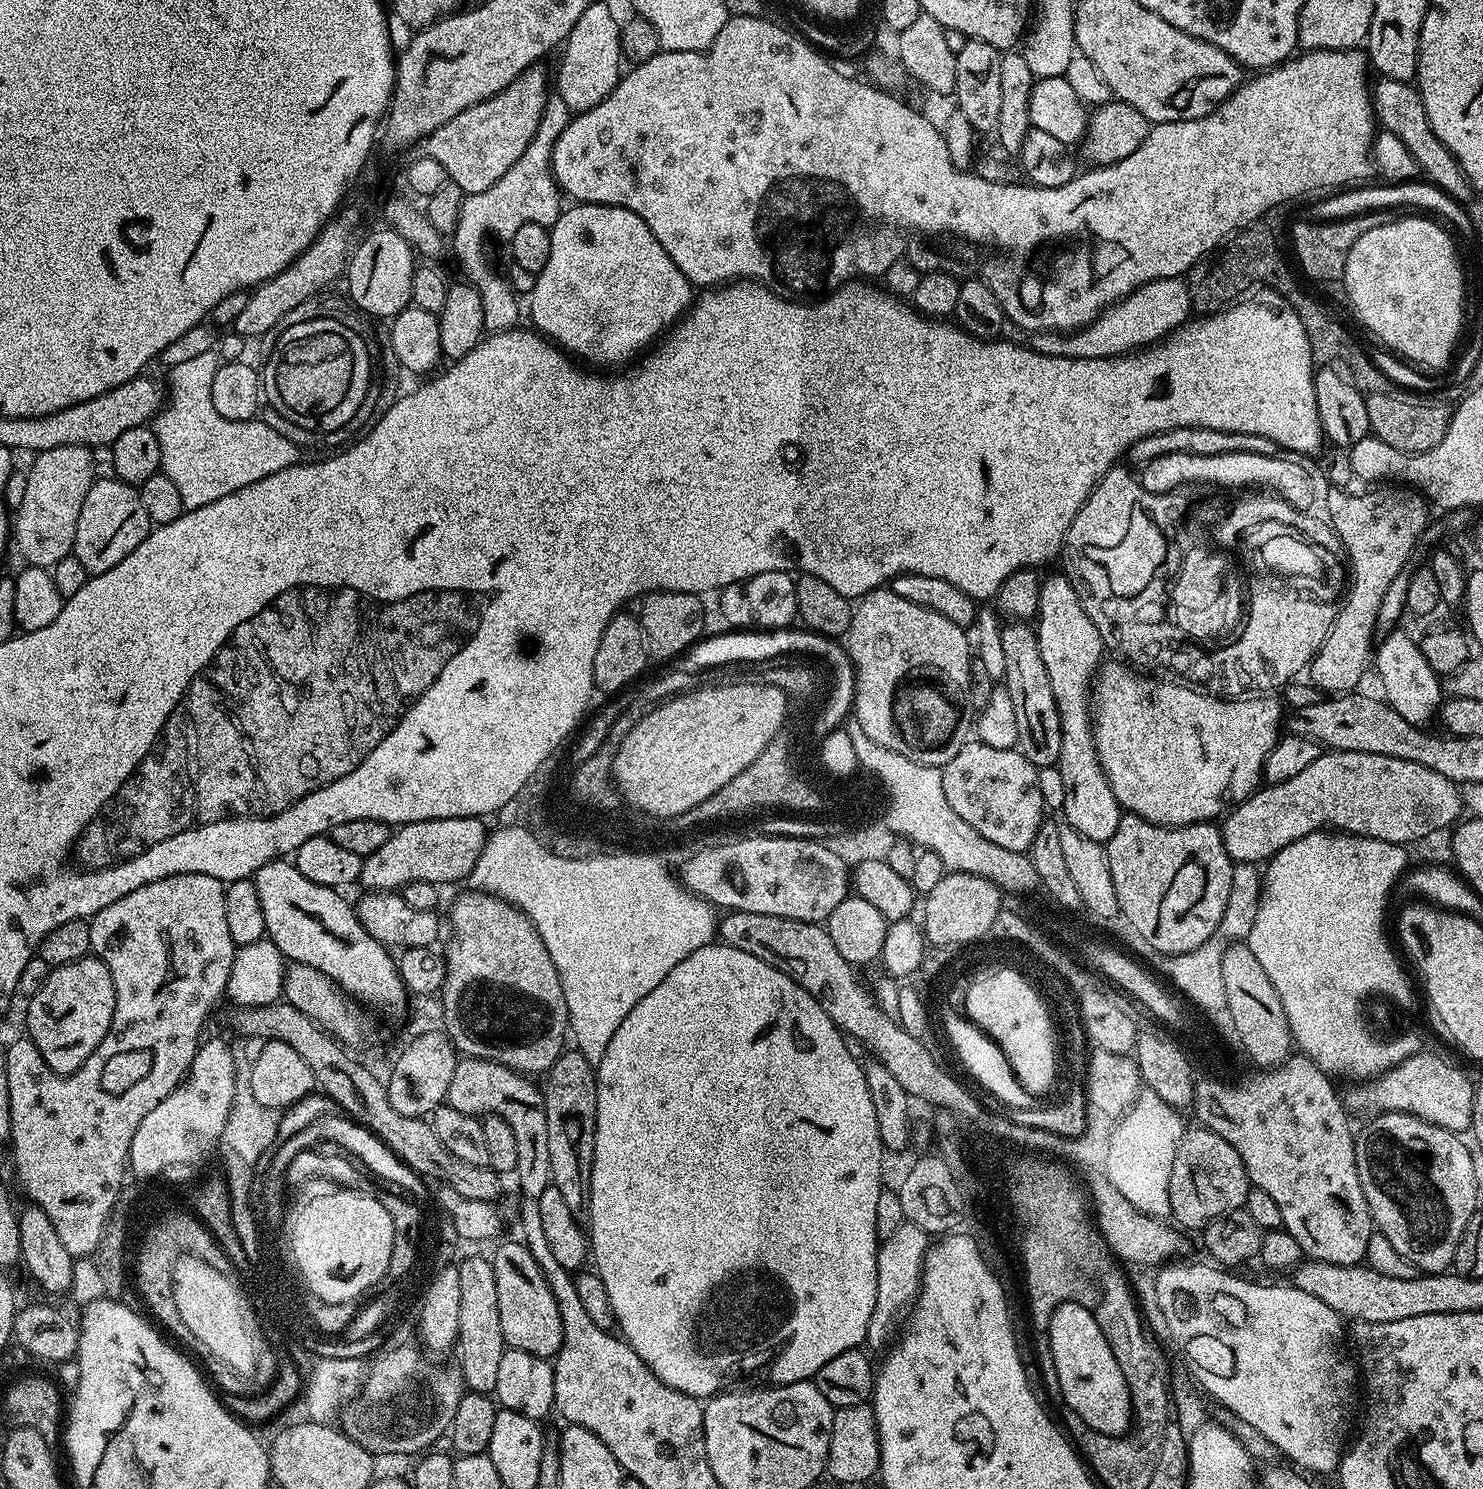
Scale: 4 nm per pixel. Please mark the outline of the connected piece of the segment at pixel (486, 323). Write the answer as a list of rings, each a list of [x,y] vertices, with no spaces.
[[[556,92],[549,93],[538,130],[518,161],[489,190],[467,193],[462,202],[458,226],[452,235],[454,254],[465,274],[463,277],[473,282],[482,298],[483,326],[487,333],[508,331],[519,323],[520,316],[517,295],[512,291],[508,280],[501,273],[496,274],[486,254],[484,246],[488,232],[504,242],[510,242],[518,226],[525,220],[547,228],[557,221],[562,211],[562,196],[552,176],[553,146],[571,117],[572,111],[560,95]]]

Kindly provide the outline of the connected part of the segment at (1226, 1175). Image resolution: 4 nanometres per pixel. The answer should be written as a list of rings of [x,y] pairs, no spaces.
[[[1189,1127],[1179,1140],[1178,1150],[1174,1150],[1174,1166],[1170,1166],[1171,1219],[1184,1230],[1202,1230],[1214,1222],[1214,1218],[1244,1207],[1246,1194],[1251,1188],[1251,1180],[1246,1174],[1246,1166],[1242,1166],[1242,1158],[1238,1158],[1238,1150],[1209,1128],[1195,1127]]]

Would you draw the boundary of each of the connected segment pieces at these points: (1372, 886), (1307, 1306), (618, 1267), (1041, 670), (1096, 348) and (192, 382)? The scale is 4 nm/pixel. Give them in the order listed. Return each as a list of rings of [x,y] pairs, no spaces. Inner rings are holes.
[[[1321,830],[1298,838],[1298,842],[1290,842],[1290,846],[1267,861],[1268,873],[1266,870],[1262,876],[1263,892],[1253,929],[1246,939],[1247,946],[1254,958],[1258,958],[1258,966],[1266,970],[1270,982],[1274,982],[1278,998],[1282,998],[1282,1010],[1286,1010],[1295,1047],[1333,1078],[1378,1077],[1422,1048],[1422,1036],[1404,1036],[1404,1040],[1392,1039],[1391,1042],[1377,1040],[1360,1012],[1360,1000],[1364,1000],[1368,992],[1392,992],[1392,996],[1400,996],[1400,1000],[1414,999],[1414,992],[1408,989],[1408,980],[1384,937],[1388,891],[1409,867],[1404,852],[1407,851],[1403,844],[1353,836],[1339,830]]]
[[[1169,1262],[1159,1269],[1160,1272],[1156,1276],[1156,1304],[1155,1307],[1159,1312],[1163,1314],[1168,1323],[1168,1332],[1170,1336],[1173,1336],[1178,1343],[1184,1344],[1184,1348],[1189,1352],[1190,1355],[1196,1356],[1196,1364],[1200,1369],[1196,1372],[1196,1380],[1217,1400],[1217,1405],[1220,1408],[1229,1408],[1238,1418],[1244,1418],[1246,1422],[1250,1422],[1250,1426],[1254,1426],[1254,1430],[1258,1430],[1266,1438],[1270,1438],[1270,1442],[1274,1442],[1277,1453],[1289,1456],[1295,1465],[1298,1465],[1301,1469],[1309,1470],[1310,1468],[1314,1472],[1332,1472],[1335,1473],[1340,1467],[1340,1458],[1344,1455],[1346,1451],[1346,1443],[1344,1444],[1344,1439],[1348,1436],[1348,1431],[1352,1428],[1352,1411],[1356,1408],[1356,1380],[1358,1384],[1358,1368],[1354,1363],[1353,1357],[1350,1355],[1348,1357],[1348,1352],[1344,1349],[1344,1340],[1346,1344],[1346,1324],[1342,1317],[1339,1316],[1334,1310],[1330,1310],[1330,1306],[1326,1306],[1326,1302],[1322,1302],[1322,1298],[1314,1298],[1314,1294],[1306,1294],[1306,1290],[1298,1290],[1292,1287],[1291,1283],[1284,1282],[1284,1284],[1251,1284],[1248,1280],[1243,1280],[1242,1277],[1236,1276],[1240,1274],[1233,1274],[1231,1271],[1225,1270],[1220,1266],[1213,1266],[1211,1263],[1208,1264],[1180,1264],[1184,1262]]]
[[[723,942],[707,944],[698,950],[694,950],[694,954],[682,958],[682,962],[678,962],[678,966],[674,966],[674,970],[670,970],[670,974],[666,974],[666,978],[662,978],[662,982],[658,982],[658,986],[654,986],[654,990],[650,990],[650,994],[646,994],[646,998],[642,998],[642,1002],[638,1002],[638,1006],[634,1006],[634,1010],[630,1010],[630,1014],[626,1014],[626,1018],[622,1018],[622,1026],[618,1026],[618,1030],[614,1030],[614,1038],[610,1038],[610,1046],[606,1046],[606,1054],[602,1054],[602,1062],[595,1065],[596,1129],[594,1130],[594,1166],[590,1174],[588,1220],[590,1225],[592,1224],[592,1232],[590,1228],[590,1256],[593,1261],[596,1259],[594,1270],[602,1278],[602,1286],[608,1295],[612,1312],[616,1315],[616,1328],[623,1339],[629,1340],[632,1334],[638,1330],[636,1322],[656,1322],[656,1320],[662,1322],[664,1318],[676,1326],[676,1332],[680,1336],[684,1336],[684,1328],[692,1328],[692,1316],[700,1293],[706,1291],[710,1282],[716,1280],[716,1264],[720,1264],[720,1256],[724,1256],[724,1252],[750,1252],[750,1256],[756,1256],[766,1266],[766,1270],[781,1272],[787,1278],[789,1286],[797,1294],[798,1332],[790,1338],[790,1342],[785,1348],[779,1349],[773,1355],[766,1368],[766,1373],[768,1372],[769,1378],[772,1379],[769,1381],[773,1385],[812,1380],[818,1374],[818,1370],[822,1370],[822,1366],[826,1366],[826,1362],[830,1362],[830,1358],[842,1354],[842,1350],[861,1347],[867,1341],[868,1323],[874,1314],[874,1302],[878,1294],[878,1266],[876,1265],[878,1237],[876,1235],[876,1223],[874,1222],[874,1209],[878,1207],[878,1194],[882,1190],[880,1171],[884,1168],[886,1151],[884,1145],[880,1142],[878,1121],[875,1118],[874,1105],[870,1100],[870,1091],[867,1090],[865,1069],[852,1057],[852,1052],[848,1049],[847,1043],[849,1044],[849,1041],[846,1039],[845,1033],[836,1027],[835,1022],[826,1014],[826,1010],[822,1010],[820,1003],[797,980],[785,974],[781,968],[767,964],[764,959],[754,958],[754,954],[746,954],[746,950],[738,950]]]
[[[1016,622],[1002,627],[1001,638],[1006,654],[1002,687],[1009,692],[1014,702],[1015,717],[1018,720],[1018,751],[1037,769],[1059,765],[1062,722],[1058,718],[1054,690],[1050,690],[1050,678],[1046,675],[1046,662],[1042,662],[1042,650],[1038,650],[1036,629],[1031,623]]]
[[[1171,276],[1142,286],[1119,304],[1107,308],[1094,322],[1075,332],[1034,332],[1030,346],[1035,352],[1066,358],[1110,358],[1151,346],[1173,329],[1187,324],[1193,315],[1187,279]]]
[[[211,350],[171,368],[166,403],[154,417],[158,450],[162,450],[160,471],[174,482],[186,510],[210,506],[210,502],[218,502],[218,498],[226,498],[226,494],[234,494],[250,482],[286,470],[302,456],[294,442],[282,438],[260,418],[234,422],[214,410],[212,391],[217,367],[217,353]]]

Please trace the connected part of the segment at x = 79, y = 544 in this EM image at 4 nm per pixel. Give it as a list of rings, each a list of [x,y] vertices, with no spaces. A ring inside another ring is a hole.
[[[97,478],[92,481],[90,494],[86,494],[86,502],[82,502],[82,510],[78,514],[78,530],[74,530],[72,551],[78,562],[86,566],[89,574],[105,572],[118,566],[126,554],[138,550],[153,527],[152,519],[142,506],[140,493],[133,485],[115,478]]]

